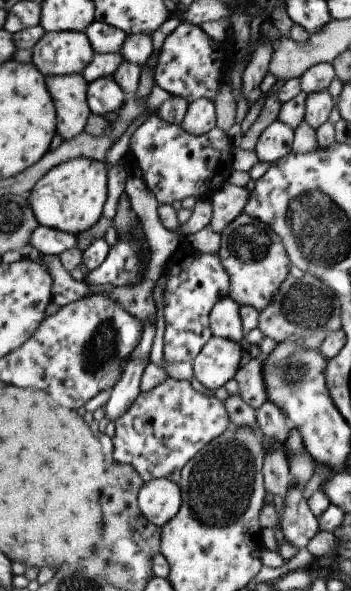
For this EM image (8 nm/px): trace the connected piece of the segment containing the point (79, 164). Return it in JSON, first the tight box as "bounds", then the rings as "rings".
{"bounds":[26,157,107,235],"rings":[[[80,157],[53,166],[26,197],[39,225],[77,235],[100,218],[107,197],[106,181],[107,166],[103,162]]]}

